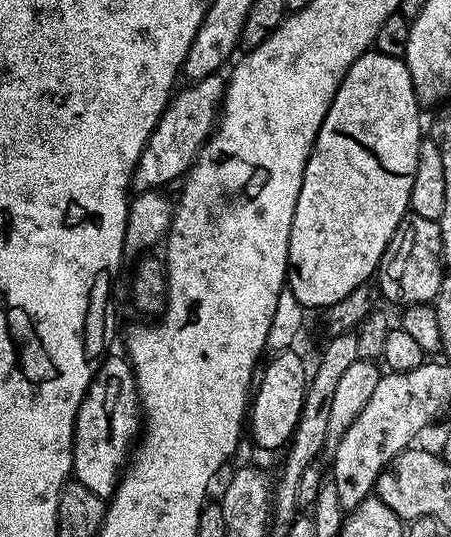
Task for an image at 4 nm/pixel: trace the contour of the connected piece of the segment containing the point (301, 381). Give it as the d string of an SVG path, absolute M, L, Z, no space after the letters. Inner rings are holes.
M291 348L273 355L274 358L266 366L266 371L261 371L256 382L256 389L252 394L252 401L248 406L248 434L254 437L254 442L262 450L278 450L289 443L294 434L296 424L300 420L300 412L304 408L304 396L306 395L306 384L308 381L308 366L306 362L297 354L297 349Z

